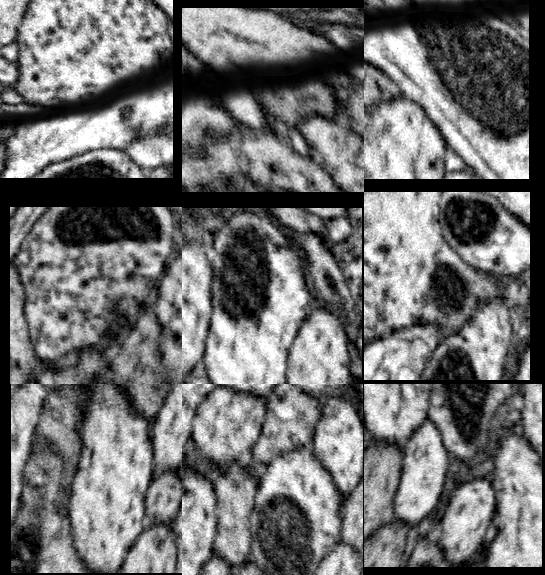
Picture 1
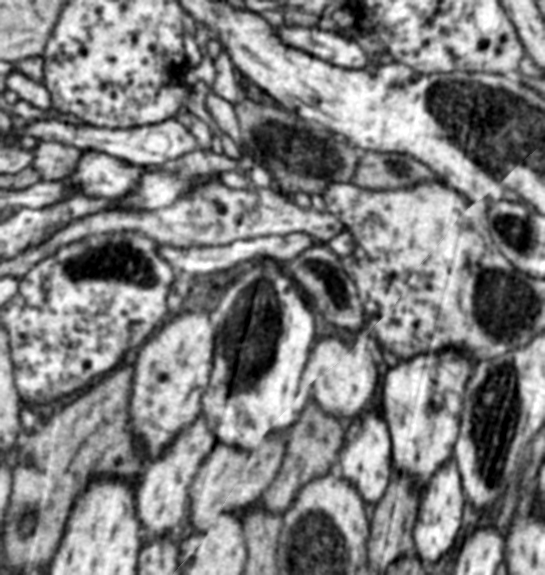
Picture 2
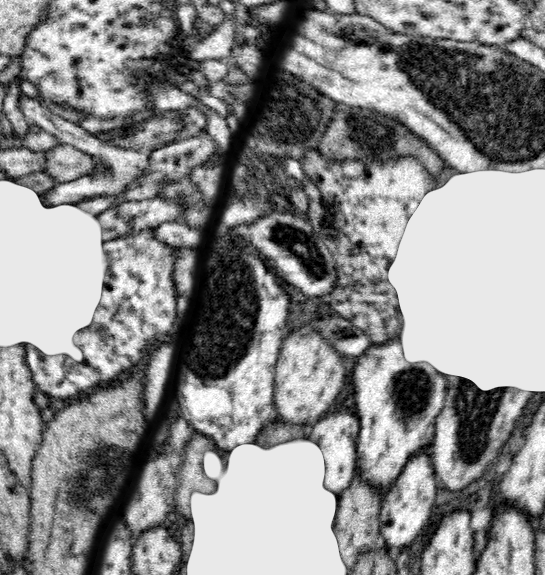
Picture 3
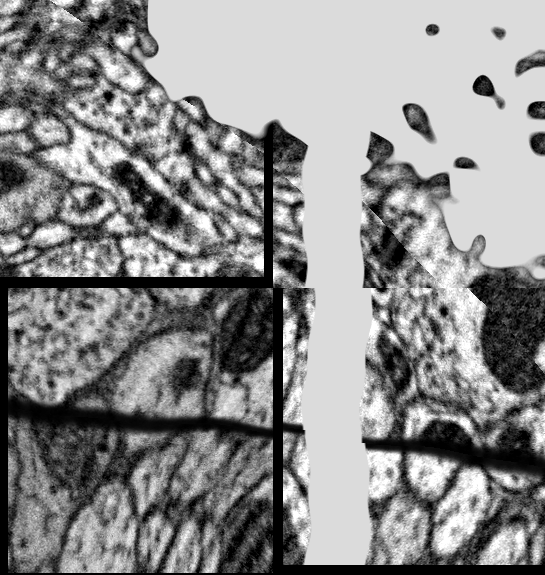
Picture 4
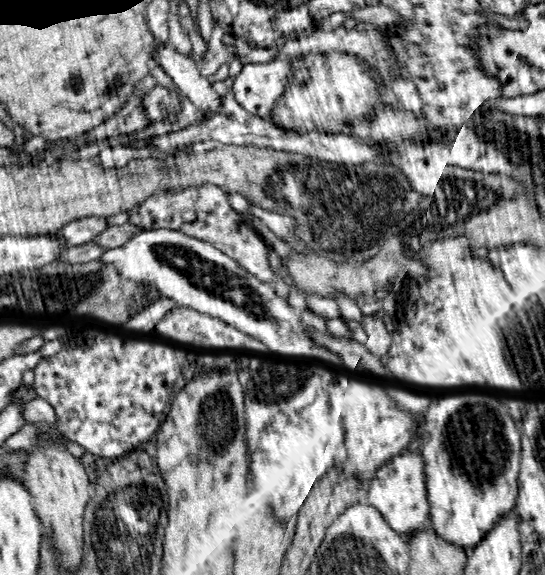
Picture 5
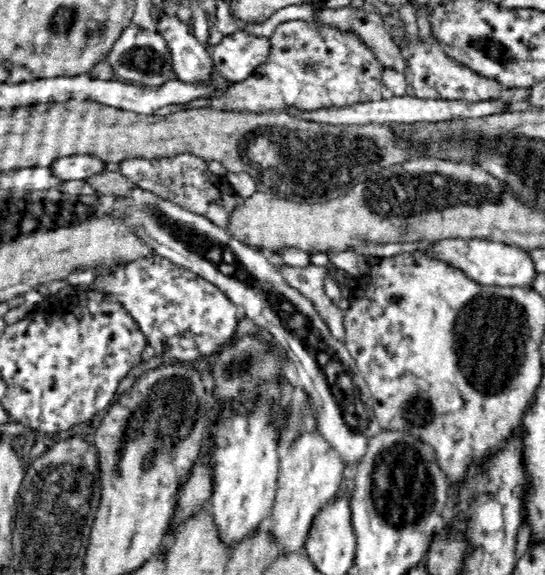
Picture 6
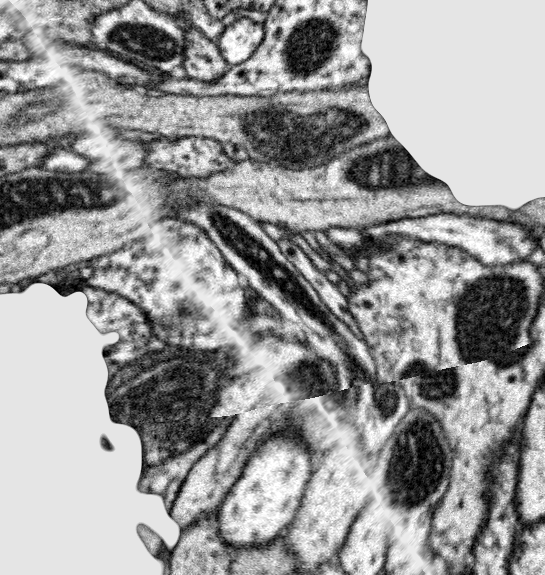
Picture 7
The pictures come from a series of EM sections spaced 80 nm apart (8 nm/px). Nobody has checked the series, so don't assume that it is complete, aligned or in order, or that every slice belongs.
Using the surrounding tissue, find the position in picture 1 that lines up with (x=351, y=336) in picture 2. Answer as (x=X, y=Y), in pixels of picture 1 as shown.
(x=339, y=324)

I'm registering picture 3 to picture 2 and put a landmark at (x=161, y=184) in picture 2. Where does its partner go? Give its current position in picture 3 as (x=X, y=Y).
(x=170, y=168)

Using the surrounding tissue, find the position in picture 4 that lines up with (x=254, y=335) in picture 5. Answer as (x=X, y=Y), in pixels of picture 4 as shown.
(x=200, y=261)

